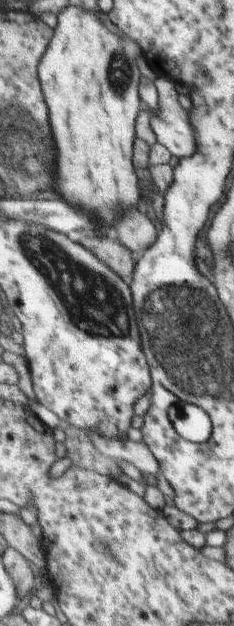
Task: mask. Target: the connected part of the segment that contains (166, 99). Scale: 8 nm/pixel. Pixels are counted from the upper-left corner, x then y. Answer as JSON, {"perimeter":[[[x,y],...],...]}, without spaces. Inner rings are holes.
{"perimeter":[[[159,75],[155,85],[160,94],[160,106],[152,111],[151,124],[158,142],[169,147],[172,155],[179,159],[195,155],[199,151],[197,131],[189,123],[189,111],[177,101],[177,85]]]}

